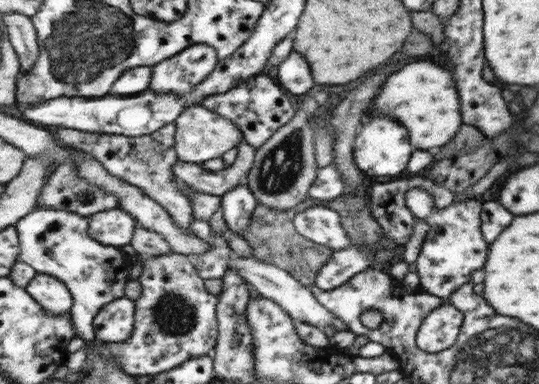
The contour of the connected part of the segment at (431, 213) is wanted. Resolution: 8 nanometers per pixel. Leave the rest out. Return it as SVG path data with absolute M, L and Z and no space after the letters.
M419 188L409 190L406 196L411 212L429 227L415 261L416 271L421 278L421 290L445 301L453 292L470 282L473 271L481 270L487 257L487 243L480 232L481 202L471 198L452 202L447 207L439 209L434 207L432 200L427 192Z

